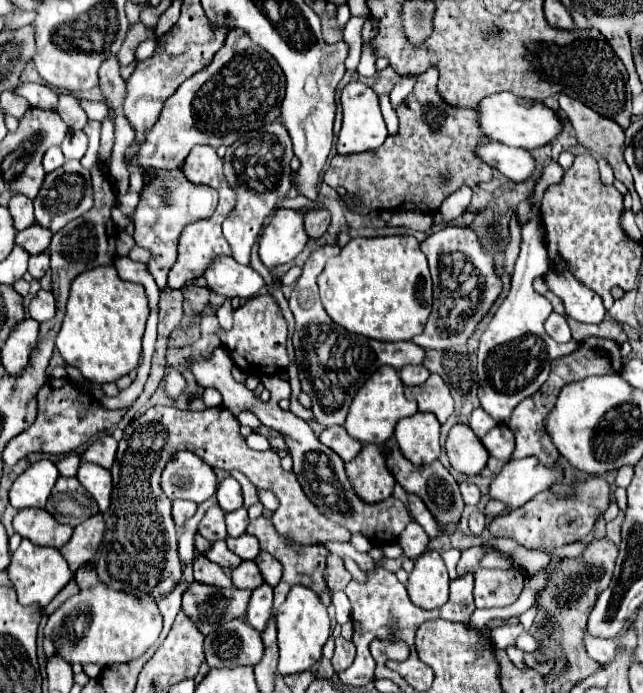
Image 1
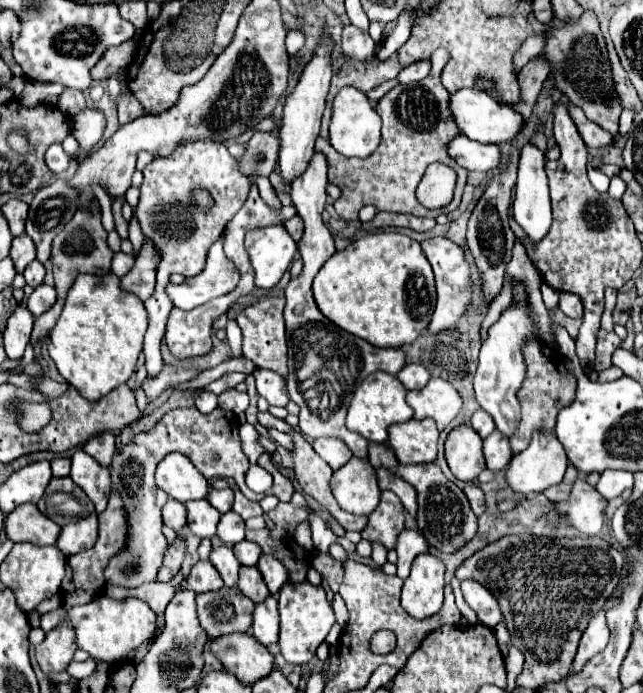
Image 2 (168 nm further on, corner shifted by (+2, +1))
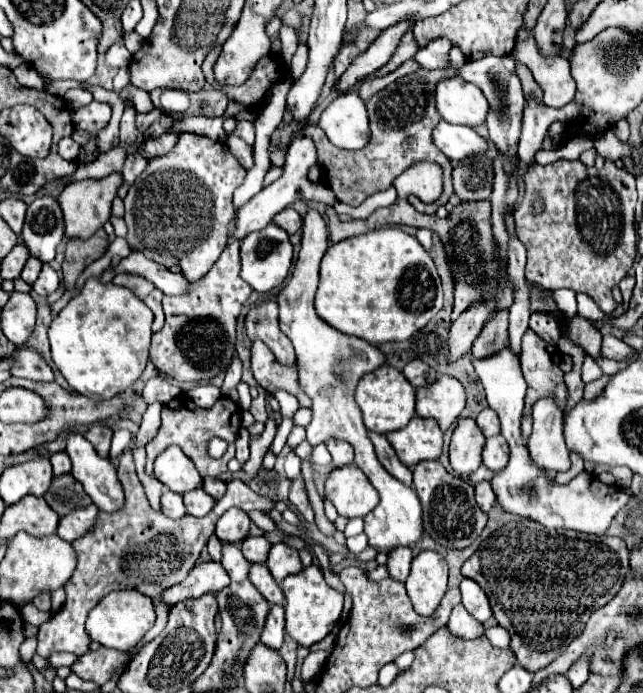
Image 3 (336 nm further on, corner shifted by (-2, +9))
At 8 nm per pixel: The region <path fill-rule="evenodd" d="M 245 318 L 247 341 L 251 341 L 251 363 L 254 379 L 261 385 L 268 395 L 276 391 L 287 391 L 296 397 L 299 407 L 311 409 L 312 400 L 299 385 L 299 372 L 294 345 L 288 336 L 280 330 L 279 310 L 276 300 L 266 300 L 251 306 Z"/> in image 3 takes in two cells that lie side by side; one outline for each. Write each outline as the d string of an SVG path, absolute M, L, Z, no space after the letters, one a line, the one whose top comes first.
M266 300L251 306L245 318L247 341L263 341L282 365L297 362L294 345L280 330L279 310L276 300Z
M263 341L251 343L251 363L254 379L268 395L276 391L287 391L296 397L299 407L311 409L312 400L299 385L297 362L294 365L282 365Z

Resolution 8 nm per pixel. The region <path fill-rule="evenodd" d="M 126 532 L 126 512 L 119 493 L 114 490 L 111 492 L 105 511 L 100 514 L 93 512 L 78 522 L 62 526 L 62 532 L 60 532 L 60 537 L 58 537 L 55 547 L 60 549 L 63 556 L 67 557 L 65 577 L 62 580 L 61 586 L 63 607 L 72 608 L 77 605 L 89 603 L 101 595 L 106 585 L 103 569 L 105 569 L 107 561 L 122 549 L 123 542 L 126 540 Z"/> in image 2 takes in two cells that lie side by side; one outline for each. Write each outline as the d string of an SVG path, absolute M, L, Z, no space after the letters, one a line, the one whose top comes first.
M114 490L111 492L105 511L97 516L99 533L95 545L88 550L67 557L65 577L61 586L63 607L72 608L89 603L101 595L106 585L103 569L105 569L107 561L122 549L123 542L126 540L126 512L118 492Z
M93 512L78 522L62 526L62 532L55 547L60 549L63 556L70 557L93 547L98 533L98 516L96 512Z

